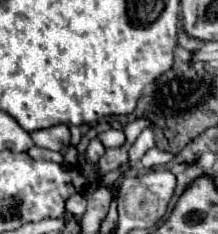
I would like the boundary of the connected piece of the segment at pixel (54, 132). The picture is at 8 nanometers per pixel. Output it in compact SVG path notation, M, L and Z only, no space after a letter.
M66 124L34 130L34 132L30 132L30 136L32 136L36 146L56 150L56 152L64 152L66 146L70 144L70 130L68 130Z

